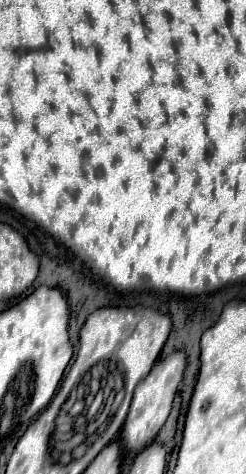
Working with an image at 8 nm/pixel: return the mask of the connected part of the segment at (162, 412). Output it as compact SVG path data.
M180 349L180 351L174 351L172 355L168 355L166 359L158 359L154 363L152 371L138 383L128 417L122 427L122 439L124 439L124 445L128 451L136 451L136 453L142 451L146 445L150 445L150 441L154 441L154 437L162 429L162 425L166 423L166 419L170 415L172 401L174 401L174 395L182 381L184 367L186 367L186 353Z

